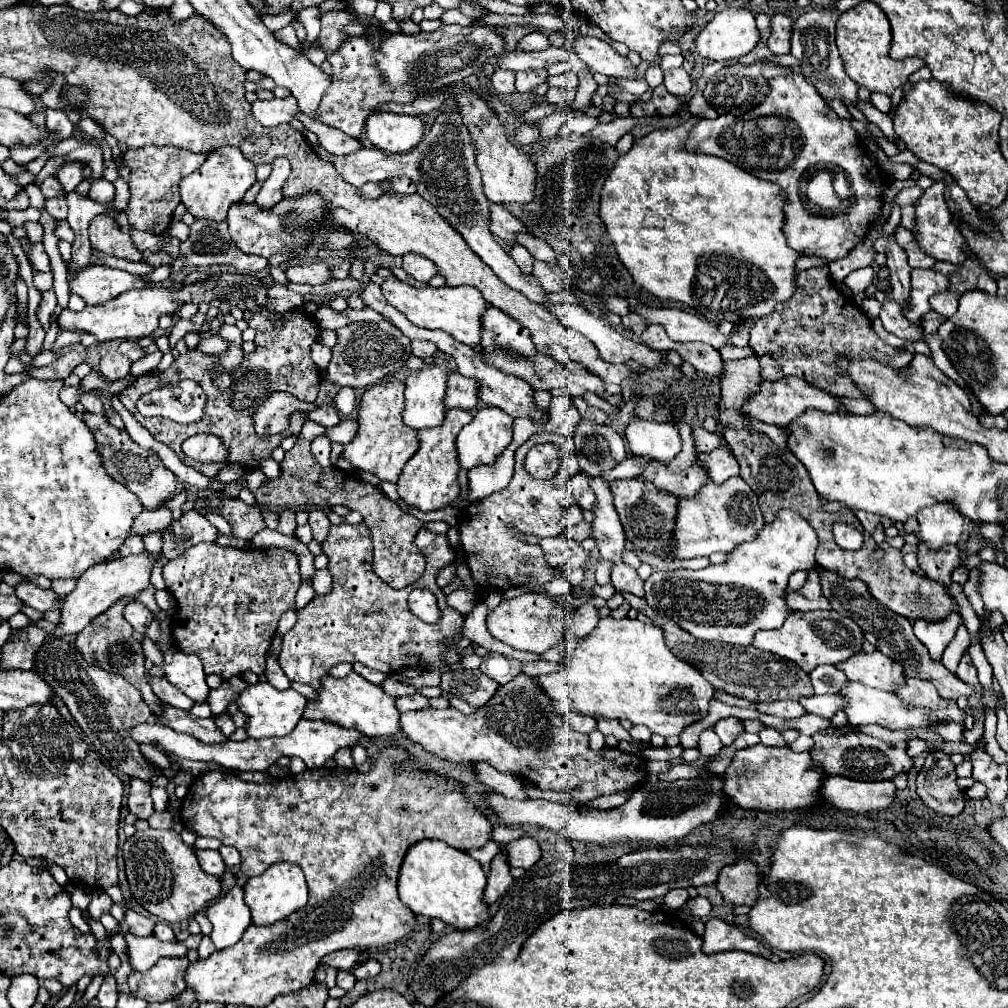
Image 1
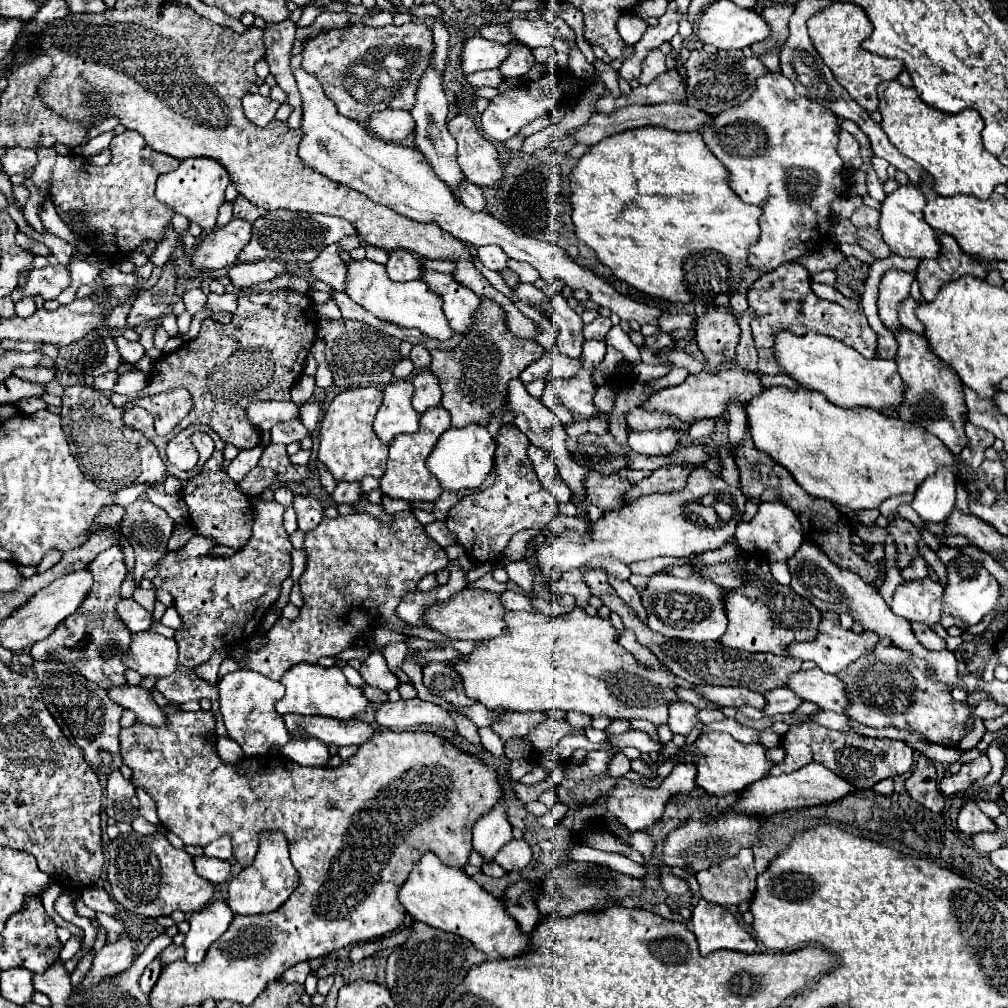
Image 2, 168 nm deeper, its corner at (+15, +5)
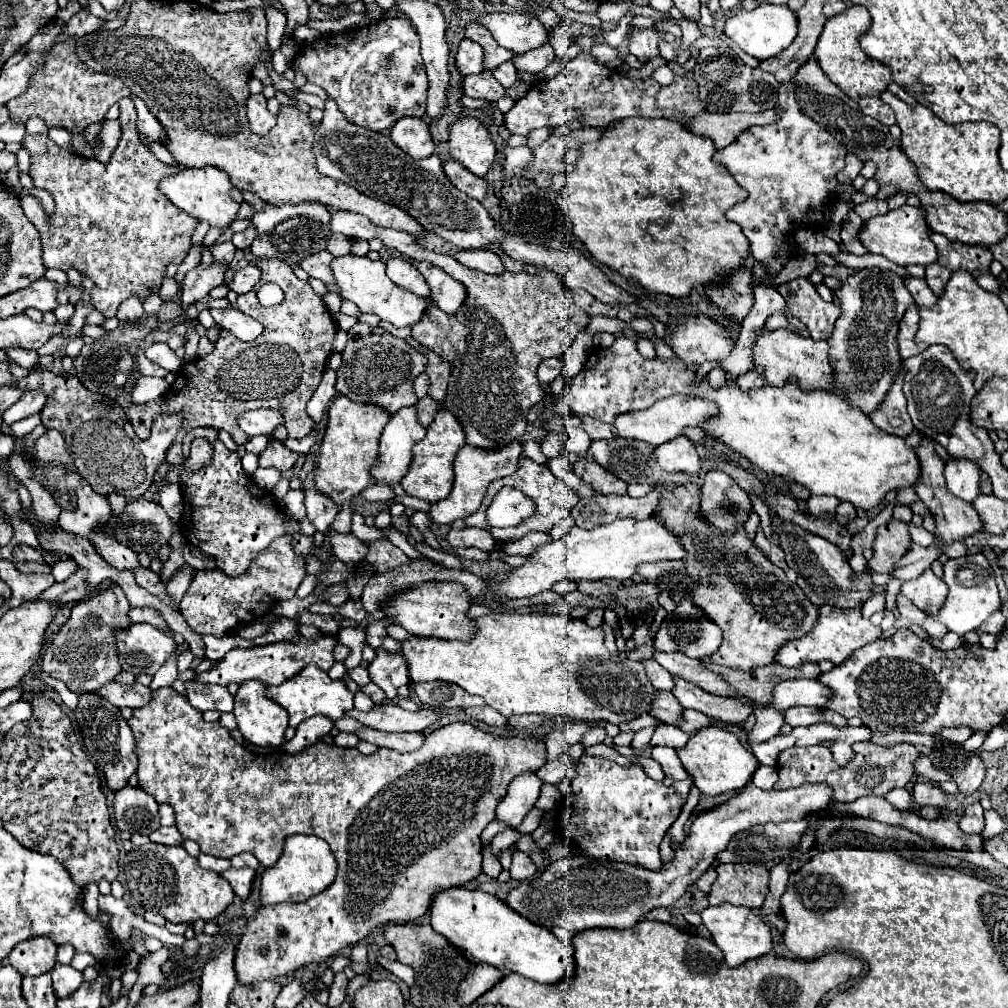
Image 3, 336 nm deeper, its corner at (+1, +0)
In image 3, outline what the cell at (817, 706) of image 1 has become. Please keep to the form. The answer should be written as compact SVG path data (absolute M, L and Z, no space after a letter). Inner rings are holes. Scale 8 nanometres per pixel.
M774 706L756 708L756 724L748 736L748 742L766 742L776 736L784 724L784 710Z

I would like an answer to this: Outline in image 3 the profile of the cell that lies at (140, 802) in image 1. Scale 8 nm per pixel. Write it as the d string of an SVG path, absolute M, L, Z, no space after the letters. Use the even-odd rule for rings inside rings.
M124 786L114 796L114 818L120 830L150 834L160 826L158 802L140 786Z

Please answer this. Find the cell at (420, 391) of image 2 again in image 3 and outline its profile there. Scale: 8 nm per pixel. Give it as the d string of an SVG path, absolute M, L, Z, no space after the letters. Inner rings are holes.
M424 396L422 400L416 402L416 408L418 408L418 420L422 422L422 426L428 426L434 420L436 412L442 408L442 402L434 400L432 396Z

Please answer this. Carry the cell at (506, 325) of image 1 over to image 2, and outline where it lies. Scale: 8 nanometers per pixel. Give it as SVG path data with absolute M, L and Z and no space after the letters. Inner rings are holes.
M424 265L420 269L428 289L432 289L432 293L442 297L442 309L452 331L466 333L474 323L472 315L480 305L480 297L472 293L468 287L460 285L452 275L430 271Z

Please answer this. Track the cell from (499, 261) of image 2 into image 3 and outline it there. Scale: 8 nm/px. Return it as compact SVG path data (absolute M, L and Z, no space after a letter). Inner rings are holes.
M462 250L454 254L454 258L458 258L458 262L462 262L464 266L486 274L502 274L506 270L500 256L492 250Z

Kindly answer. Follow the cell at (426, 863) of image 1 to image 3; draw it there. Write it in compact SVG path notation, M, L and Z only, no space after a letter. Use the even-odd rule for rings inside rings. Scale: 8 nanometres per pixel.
M438 890L430 904L430 924L438 934L446 936L474 960L516 972L542 984L554 984L568 978L574 966L572 944L560 942L550 930L532 924L506 906L506 902L482 890Z

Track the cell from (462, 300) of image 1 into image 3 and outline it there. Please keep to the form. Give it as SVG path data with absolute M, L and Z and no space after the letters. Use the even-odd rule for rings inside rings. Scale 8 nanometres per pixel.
M348 254L348 256L342 256L342 258L336 258L332 264L332 270L334 270L334 276L336 276L336 282L342 290L342 298L346 300L352 300L360 312L368 312L368 314L376 314L378 318L394 324L396 328L402 328L402 326L414 326L416 322L422 320L424 312L428 310L430 306L430 300L428 298L422 298L422 296L416 296L414 292L394 284L388 276L386 276L386 266L384 262L374 262L370 260L368 256L354 256L354 254Z

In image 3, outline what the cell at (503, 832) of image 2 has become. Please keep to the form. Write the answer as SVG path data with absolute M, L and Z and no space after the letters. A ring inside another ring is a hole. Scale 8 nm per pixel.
M520 774L516 782L508 786L506 798L496 808L496 820L508 824L510 828L516 828L522 824L524 816L534 808L534 802L538 800L542 780L538 780L536 774Z

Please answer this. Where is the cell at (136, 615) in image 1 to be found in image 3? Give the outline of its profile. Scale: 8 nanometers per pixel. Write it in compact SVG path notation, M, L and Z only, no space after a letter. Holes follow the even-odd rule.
M132 608L130 610L130 620L132 622L148 622L148 624L156 626L158 630L166 630L168 628L164 618L154 608Z

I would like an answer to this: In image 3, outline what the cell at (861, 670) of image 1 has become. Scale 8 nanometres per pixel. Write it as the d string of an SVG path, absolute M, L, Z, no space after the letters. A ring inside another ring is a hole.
M822 606L818 612L820 612L818 626L814 626L814 630L806 634L806 638L798 638L798 642L788 642L786 646L782 646L782 650L776 654L776 662L788 668L794 668L806 662L822 662L822 660L828 660L834 666L840 666L850 658L850 654L856 648L870 644L882 636L882 628L876 628L868 618L862 616L860 610L834 610L832 606Z

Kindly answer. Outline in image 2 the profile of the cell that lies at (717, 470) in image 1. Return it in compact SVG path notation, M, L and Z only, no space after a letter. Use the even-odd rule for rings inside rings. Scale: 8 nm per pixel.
M678 465L660 467L650 477L636 483L624 495L624 501L632 501L632 499L638 499L640 495L650 495L650 493L674 493L674 491L680 491L684 487L684 483L686 483L692 469L694 467L678 467Z

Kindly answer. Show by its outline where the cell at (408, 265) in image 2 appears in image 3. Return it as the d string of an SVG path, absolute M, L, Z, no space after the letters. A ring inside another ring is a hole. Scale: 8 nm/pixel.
M402 256L390 258L386 262L386 272L388 272L390 280L396 282L398 286L402 286L418 296L430 296L430 288L426 286L426 280L422 278L418 268L408 258L402 258Z

